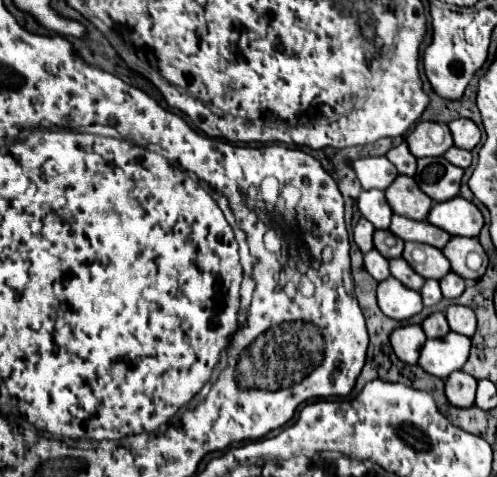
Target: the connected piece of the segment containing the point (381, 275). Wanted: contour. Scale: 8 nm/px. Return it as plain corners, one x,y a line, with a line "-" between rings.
372,249
364,255
364,267
366,271
376,279
376,281
384,281
390,277
390,269
388,269
388,259
384,255
380,255
378,249

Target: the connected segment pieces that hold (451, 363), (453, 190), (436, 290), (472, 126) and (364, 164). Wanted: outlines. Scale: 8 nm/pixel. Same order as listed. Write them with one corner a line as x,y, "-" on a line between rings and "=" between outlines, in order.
450,331
442,339
428,339
420,351
418,365
440,379
446,379
450,373
460,371
470,353
470,339
=
444,157
418,159
418,171
414,175
420,189
434,201
448,201
460,193
460,181
464,171
456,169
=
428,279
420,291
424,307
432,307
436,303
442,301
442,291
440,291
440,283
436,279
=
454,119
448,123
452,137
454,137
454,145
462,147
462,149
474,149
480,141
480,129
474,121
470,119
=
364,157
354,163
362,189
388,189
398,171
386,157

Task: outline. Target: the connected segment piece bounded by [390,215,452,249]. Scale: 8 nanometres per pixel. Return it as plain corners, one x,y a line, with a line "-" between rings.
402,215
392,217
390,231
400,237
402,241
416,241
416,243
428,243
432,247
444,249
444,245
450,241
450,233
446,233
440,227
434,227
428,221
414,221

